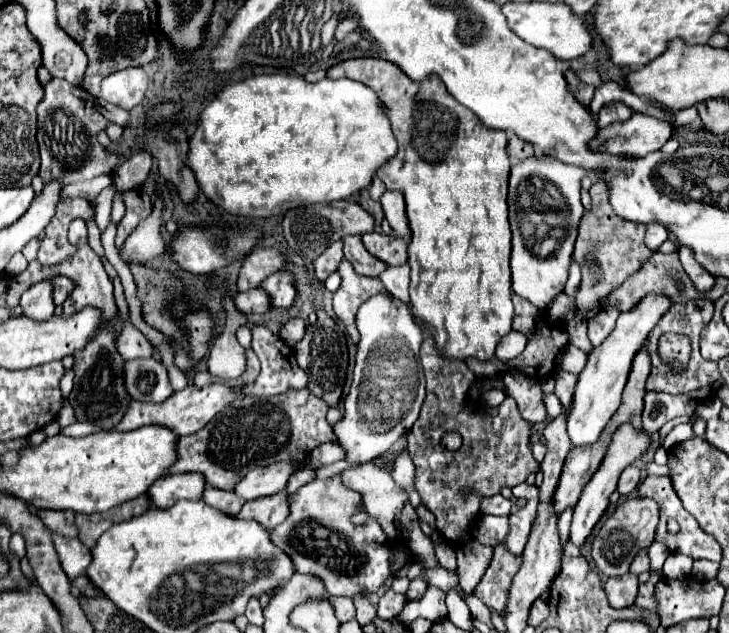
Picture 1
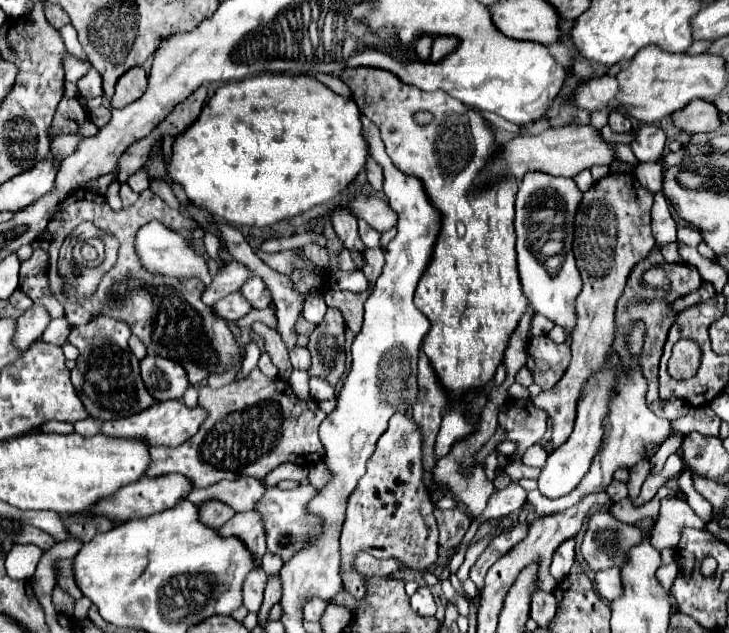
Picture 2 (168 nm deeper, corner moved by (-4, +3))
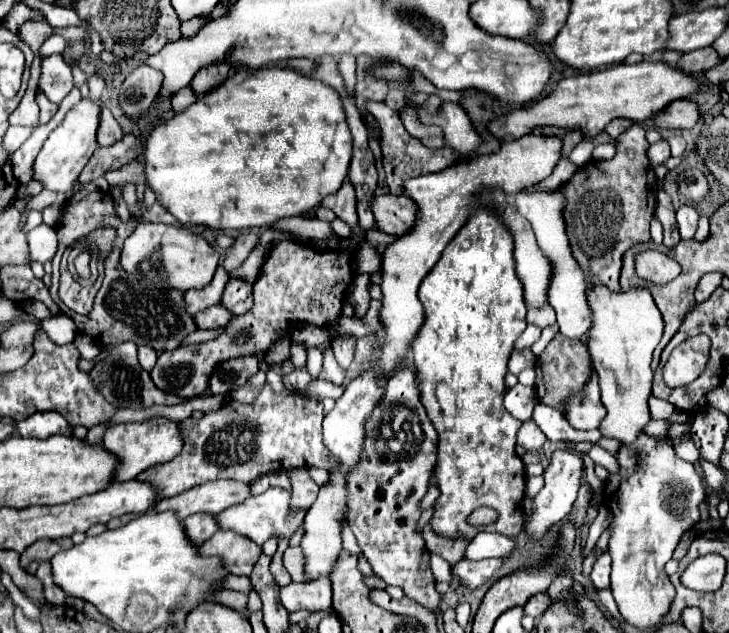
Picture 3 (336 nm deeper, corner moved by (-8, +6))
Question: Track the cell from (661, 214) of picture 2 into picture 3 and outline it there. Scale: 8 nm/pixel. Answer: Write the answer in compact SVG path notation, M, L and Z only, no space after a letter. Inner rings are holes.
M684 204L676 210L676 220L678 220L678 226L680 226L682 240L694 238L694 232L698 228L698 216L700 216L698 210L694 206L688 206L688 204Z

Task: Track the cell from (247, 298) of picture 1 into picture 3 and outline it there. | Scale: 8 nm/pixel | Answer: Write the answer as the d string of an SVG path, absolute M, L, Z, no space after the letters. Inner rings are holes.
M216 304L216 306L210 306L210 308L202 310L202 312L198 312L194 316L194 324L200 330L214 330L214 328L226 326L230 318L232 318L230 312L226 312L220 304Z

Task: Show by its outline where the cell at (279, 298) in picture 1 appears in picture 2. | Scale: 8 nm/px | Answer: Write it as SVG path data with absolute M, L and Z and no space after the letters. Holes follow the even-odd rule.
M252 275L248 279L248 283L242 287L240 291L250 303L254 309L266 309L266 307L272 307L272 297L270 297L270 291L268 287L264 285L264 281L256 275Z

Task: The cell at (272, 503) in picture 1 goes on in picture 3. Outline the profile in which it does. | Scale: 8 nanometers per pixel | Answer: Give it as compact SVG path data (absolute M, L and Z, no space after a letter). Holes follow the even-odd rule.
M218 530L206 544L198 546L200 556L218 556L228 574L250 576L250 568L256 564L262 548L252 540L234 536L234 532Z

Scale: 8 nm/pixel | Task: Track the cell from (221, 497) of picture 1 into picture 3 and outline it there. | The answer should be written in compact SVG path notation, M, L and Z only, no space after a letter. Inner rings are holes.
M190 516L182 524L184 524L188 540L196 546L204 544L218 530L218 524L216 524L214 516Z

